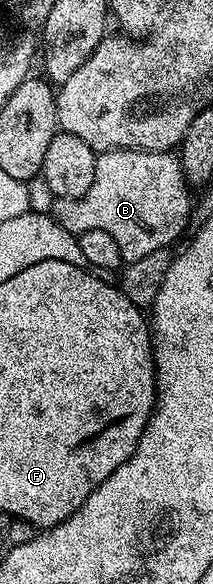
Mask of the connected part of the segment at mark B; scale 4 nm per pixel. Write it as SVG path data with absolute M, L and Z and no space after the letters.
M111 149L97 156L90 191L73 201L57 200L54 216L64 229L75 235L92 229L109 232L117 240L125 262L137 261L153 251L169 248L185 233L188 217L194 208L193 198L188 198L188 192L190 186L184 179L179 156L171 152L151 153L145 149Z

